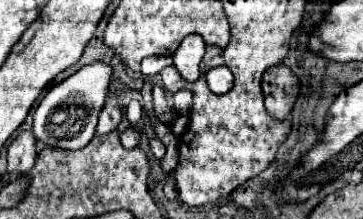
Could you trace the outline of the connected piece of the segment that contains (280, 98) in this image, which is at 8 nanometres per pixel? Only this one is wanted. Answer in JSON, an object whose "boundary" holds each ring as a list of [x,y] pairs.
{"boundary":[[[274,65],[262,75],[266,109],[274,119],[286,119],[298,99],[300,81],[284,65]]]}

